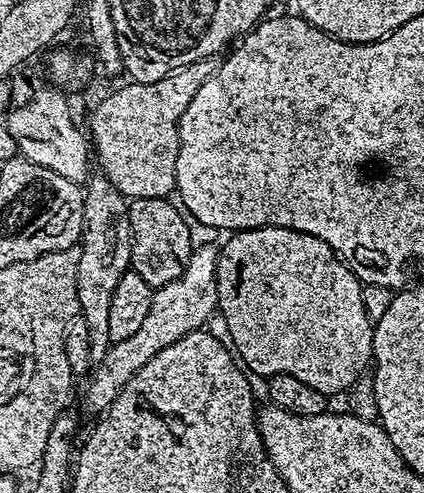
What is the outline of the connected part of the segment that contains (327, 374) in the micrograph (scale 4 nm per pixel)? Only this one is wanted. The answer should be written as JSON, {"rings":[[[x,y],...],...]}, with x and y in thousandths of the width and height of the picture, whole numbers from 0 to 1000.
{"rings":[[[627,456],[613,465],[566,465],[547,471],[545,481],[517,505],[517,531],[512,533],[512,574],[517,576],[517,623],[514,633],[524,635],[535,655],[540,673],[554,696],[552,714],[561,730],[590,755],[630,767],[656,757],[679,757],[710,777],[729,777],[748,793],[774,801],[816,799],[818,787],[868,755],[870,742],[880,732],[880,680],[884,677],[875,641],[861,631],[861,606],[856,604],[858,572],[842,560],[840,548],[816,538],[807,529],[811,523],[785,503],[778,489],[762,489],[748,477],[712,473],[698,465],[675,465],[660,456]]]}

